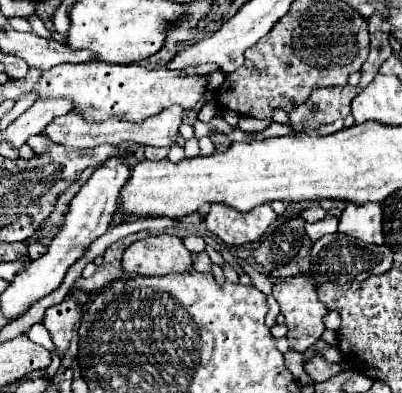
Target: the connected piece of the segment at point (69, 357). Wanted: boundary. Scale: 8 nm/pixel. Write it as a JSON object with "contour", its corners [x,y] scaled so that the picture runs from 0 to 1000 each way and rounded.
{"contour":[[[184,738],[159,758],[154,774],[119,784],[114,804],[104,814],[154,911],[154,931],[169,931],[174,941],[189,921],[194,835],[199,835],[199,809],[204,809],[199,789],[214,763],[219,763],[214,743]]]}

